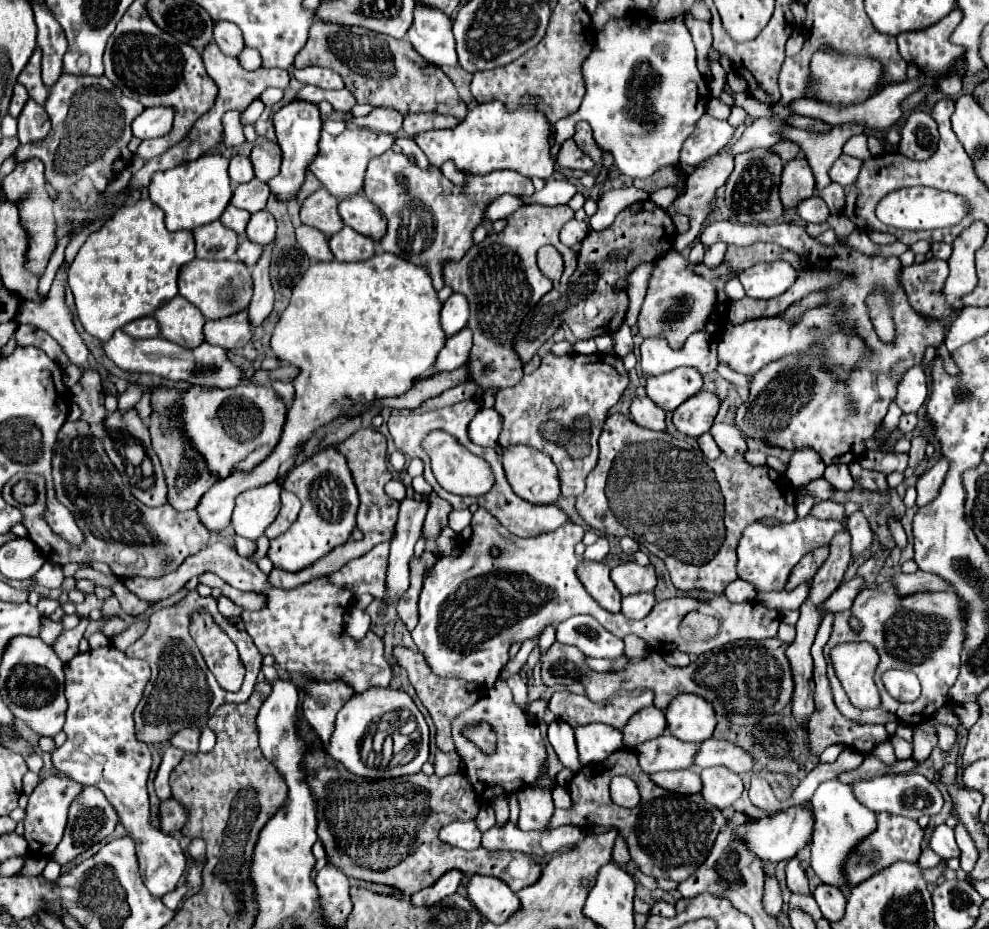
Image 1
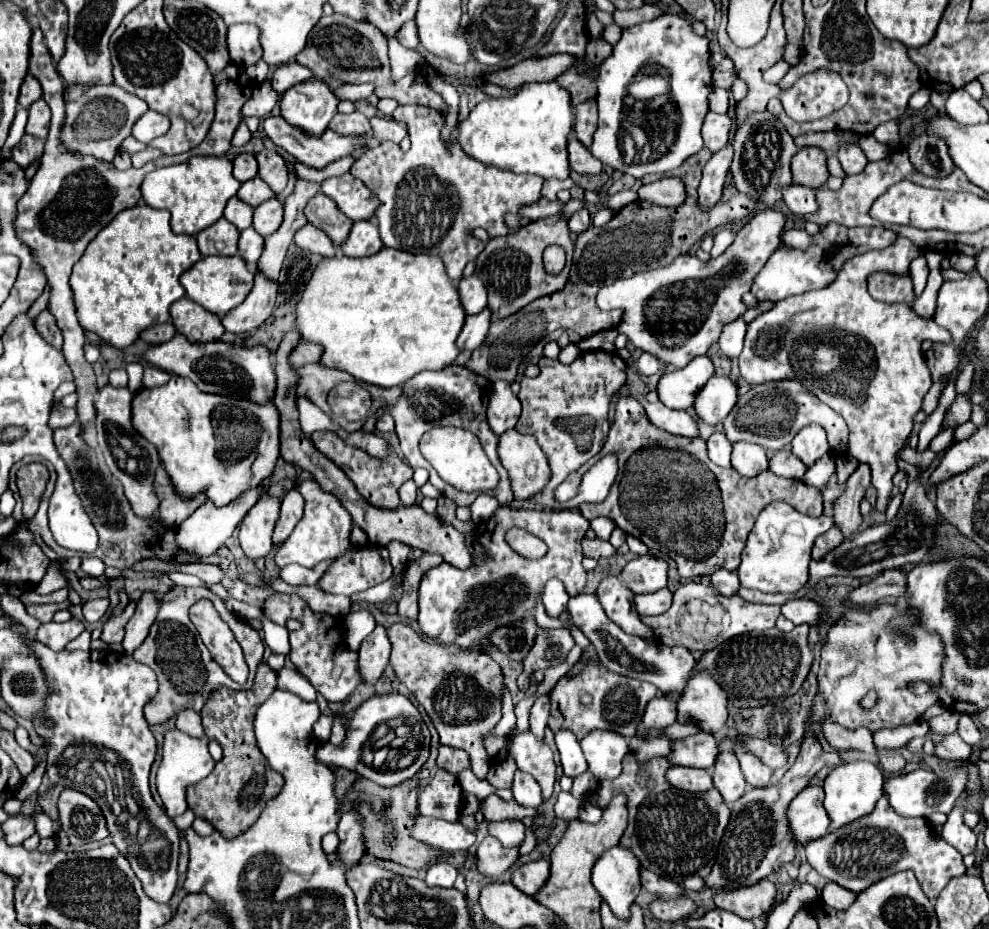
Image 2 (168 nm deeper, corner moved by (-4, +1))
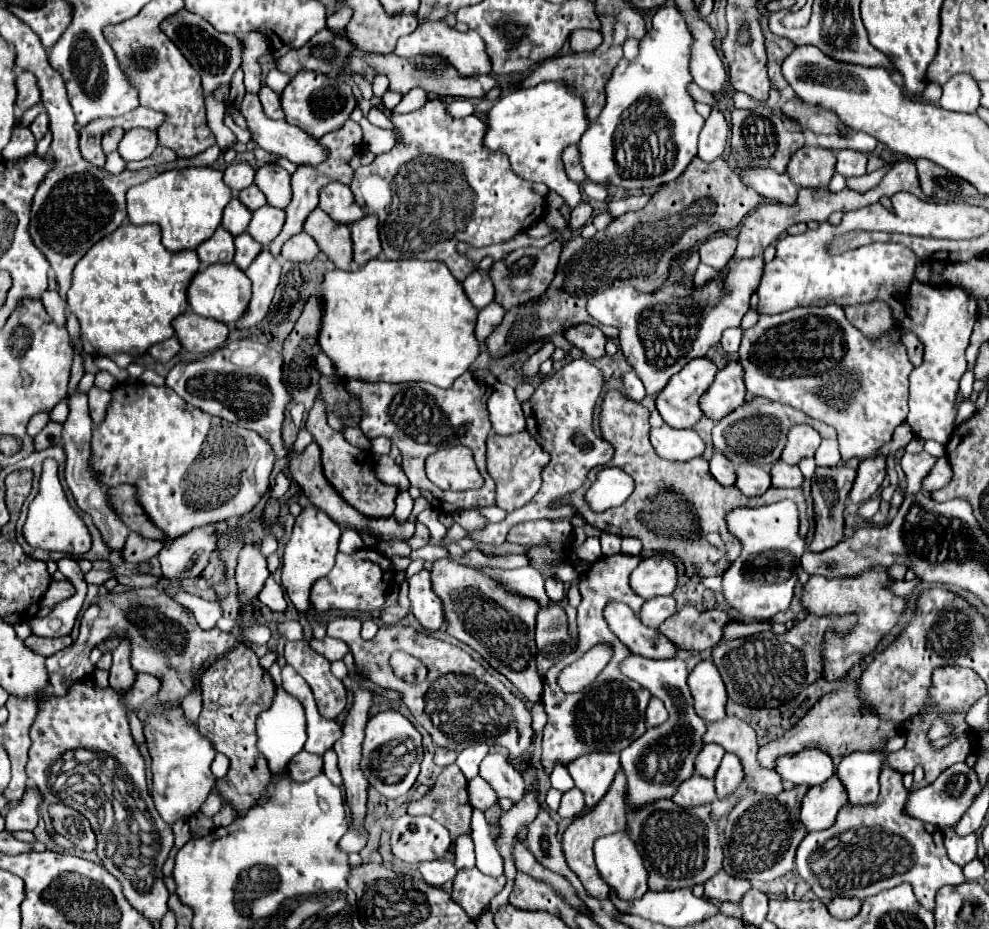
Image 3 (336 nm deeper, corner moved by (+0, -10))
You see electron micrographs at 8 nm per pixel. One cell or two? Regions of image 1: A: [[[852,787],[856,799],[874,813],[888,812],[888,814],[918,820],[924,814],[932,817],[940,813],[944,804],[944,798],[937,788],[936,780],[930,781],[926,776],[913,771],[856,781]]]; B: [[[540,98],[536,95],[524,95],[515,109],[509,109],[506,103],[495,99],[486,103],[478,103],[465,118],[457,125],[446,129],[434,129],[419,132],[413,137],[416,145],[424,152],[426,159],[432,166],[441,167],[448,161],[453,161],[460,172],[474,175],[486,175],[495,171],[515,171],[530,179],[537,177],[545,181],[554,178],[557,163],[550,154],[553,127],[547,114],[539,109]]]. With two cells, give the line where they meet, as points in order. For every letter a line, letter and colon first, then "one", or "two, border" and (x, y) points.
A: one
B: one

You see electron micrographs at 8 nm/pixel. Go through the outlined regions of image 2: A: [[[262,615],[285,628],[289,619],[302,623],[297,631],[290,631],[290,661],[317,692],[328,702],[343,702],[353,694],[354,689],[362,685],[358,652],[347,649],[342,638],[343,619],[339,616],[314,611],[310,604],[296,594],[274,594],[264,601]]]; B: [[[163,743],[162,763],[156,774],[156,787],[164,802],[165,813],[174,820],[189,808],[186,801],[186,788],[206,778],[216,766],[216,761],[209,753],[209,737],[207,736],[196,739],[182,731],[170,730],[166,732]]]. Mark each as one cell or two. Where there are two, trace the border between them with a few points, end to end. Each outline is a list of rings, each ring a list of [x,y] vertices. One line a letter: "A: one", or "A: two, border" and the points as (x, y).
A: one
B: one

